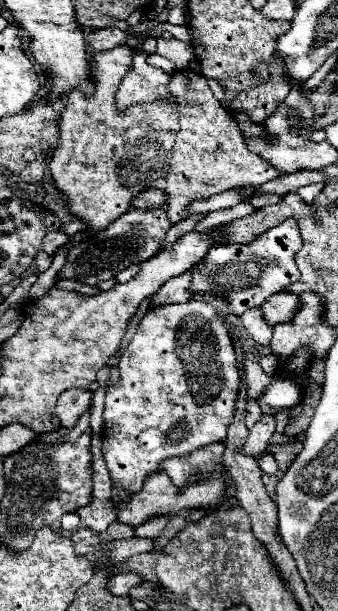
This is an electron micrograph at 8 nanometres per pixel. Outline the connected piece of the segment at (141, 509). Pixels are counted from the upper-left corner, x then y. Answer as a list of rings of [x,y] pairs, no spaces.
[[[155,472],[153,476],[149,476],[149,480],[145,480],[145,488],[141,488],[141,492],[137,492],[137,496],[131,496],[127,502],[115,504],[115,514],[117,514],[119,522],[123,522],[127,526],[137,526],[153,516],[177,514],[183,508],[193,510],[193,508],[205,508],[205,506],[219,506],[225,502],[223,492],[225,492],[225,478],[221,478],[219,474],[211,476],[209,480],[191,484],[187,488],[177,488],[171,484],[171,480],[169,480],[169,476],[165,476],[165,472]]]

